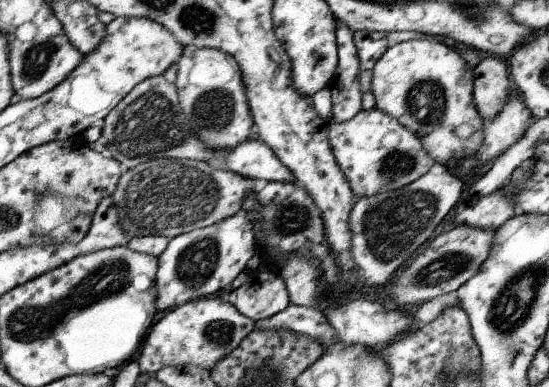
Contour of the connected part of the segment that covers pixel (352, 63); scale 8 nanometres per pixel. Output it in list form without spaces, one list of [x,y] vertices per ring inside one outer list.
[[[335,20],[338,62],[335,77],[328,87],[331,100],[329,120],[335,124],[353,119],[353,116],[362,110],[358,83],[359,61],[352,41],[352,32],[343,22]]]

